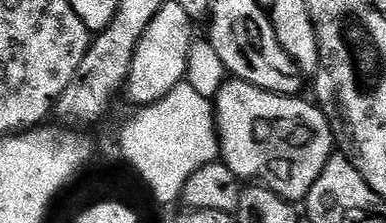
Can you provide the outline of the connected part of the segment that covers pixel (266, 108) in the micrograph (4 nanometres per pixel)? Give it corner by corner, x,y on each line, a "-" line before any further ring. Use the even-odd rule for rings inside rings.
230,78
221,86
215,100
220,158
236,173
238,179
256,181
290,201
304,200
319,173
323,173
323,165
327,165
329,158
335,154
335,131
320,106
312,102
304,103
303,100
301,97
264,91
241,79

